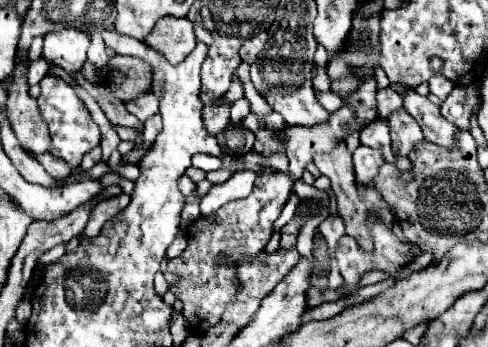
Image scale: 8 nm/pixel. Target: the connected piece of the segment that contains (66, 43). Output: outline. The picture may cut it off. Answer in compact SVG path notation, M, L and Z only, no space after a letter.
M63 29L45 35L43 59L61 67L67 73L79 71L87 59L89 35L77 29Z

